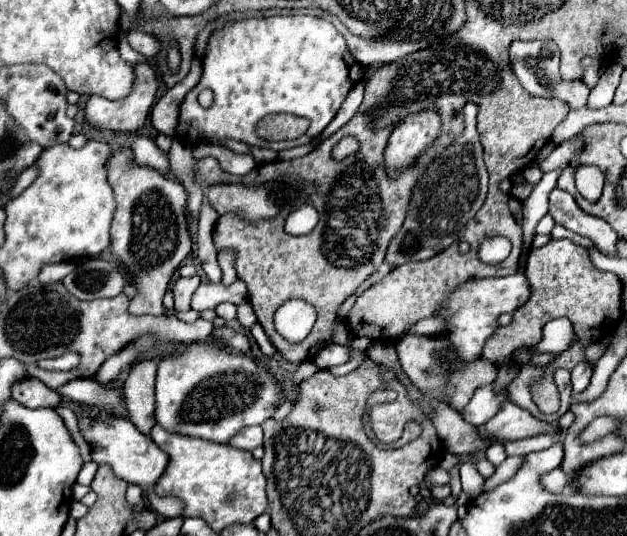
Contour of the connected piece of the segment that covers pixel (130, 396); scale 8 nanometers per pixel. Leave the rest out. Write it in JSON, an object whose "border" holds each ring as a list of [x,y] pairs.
{"border":[[[162,356],[146,358],[132,366],[126,382],[124,382],[124,398],[128,406],[128,418],[134,422],[136,428],[150,435],[151,429],[156,424],[155,411],[155,379],[156,368]]]}

